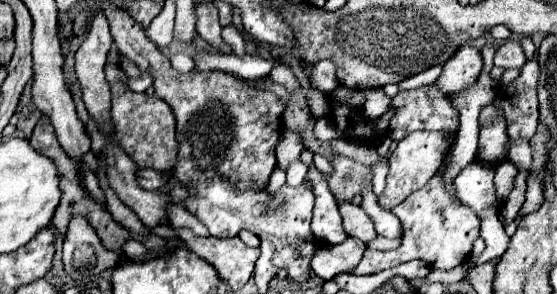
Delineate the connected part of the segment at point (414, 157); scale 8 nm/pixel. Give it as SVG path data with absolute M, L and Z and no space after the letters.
M428 130L412 132L404 140L400 140L396 150L390 154L390 172L388 172L388 180L386 180L386 190L378 198L380 206L392 210L396 204L400 204L412 192L424 188L430 182L430 178L440 172L450 146L452 146L450 134L436 132L436 130L434 132L428 132Z

